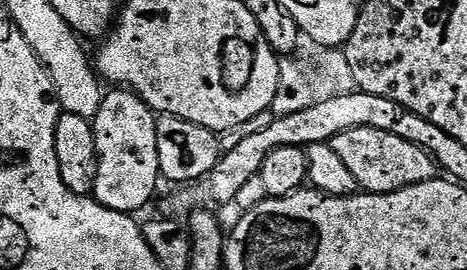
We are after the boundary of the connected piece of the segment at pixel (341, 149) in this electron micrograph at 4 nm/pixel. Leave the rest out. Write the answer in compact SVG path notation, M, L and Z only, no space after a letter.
M346 129L329 144L349 166L349 171L353 171L360 190L368 193L392 193L437 177L436 163L427 152L405 139L397 139L397 135L389 135L389 131Z

